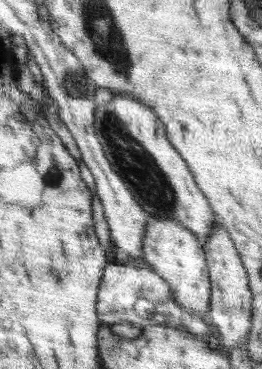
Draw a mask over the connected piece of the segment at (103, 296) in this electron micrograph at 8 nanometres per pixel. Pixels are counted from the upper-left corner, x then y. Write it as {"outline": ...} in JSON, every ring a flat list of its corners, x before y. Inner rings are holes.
{"outline":[[129,261,125,265,116,262,108,262,104,268,102,279,98,288,96,298,96,312,98,321,102,325,111,325,115,323,133,323,145,328,153,325,165,325,200,336,210,335,210,326,207,320,199,315,189,315,185,313,179,303,173,299,168,287,167,281,163,280,155,271,152,271,147,264,141,262],[139,299,148,299,153,303,153,315,151,317,138,316,135,303]]}

